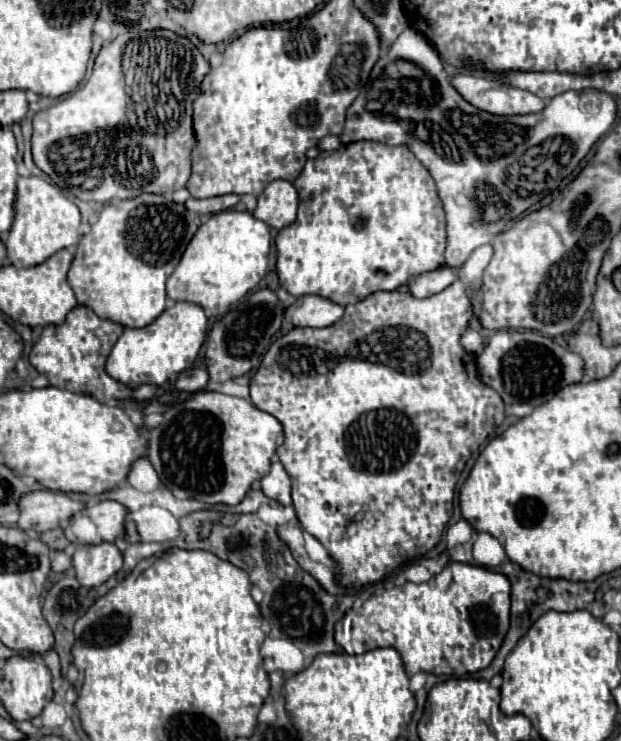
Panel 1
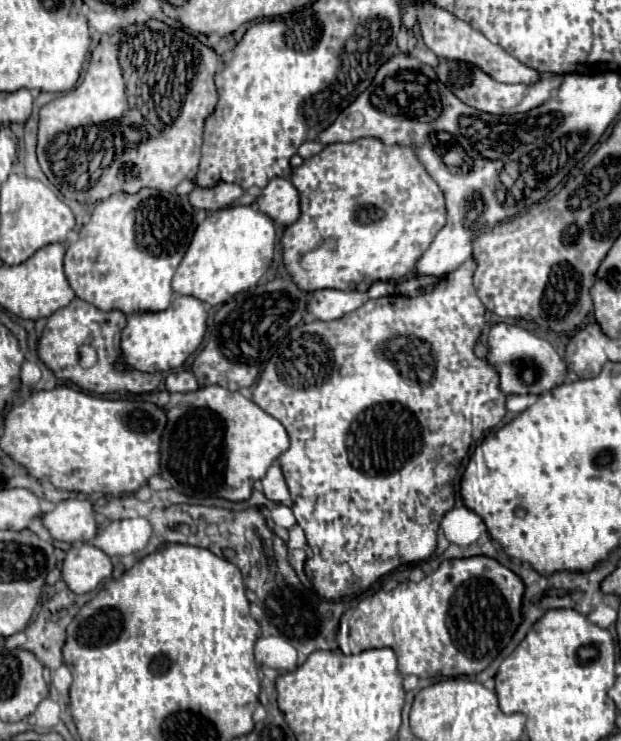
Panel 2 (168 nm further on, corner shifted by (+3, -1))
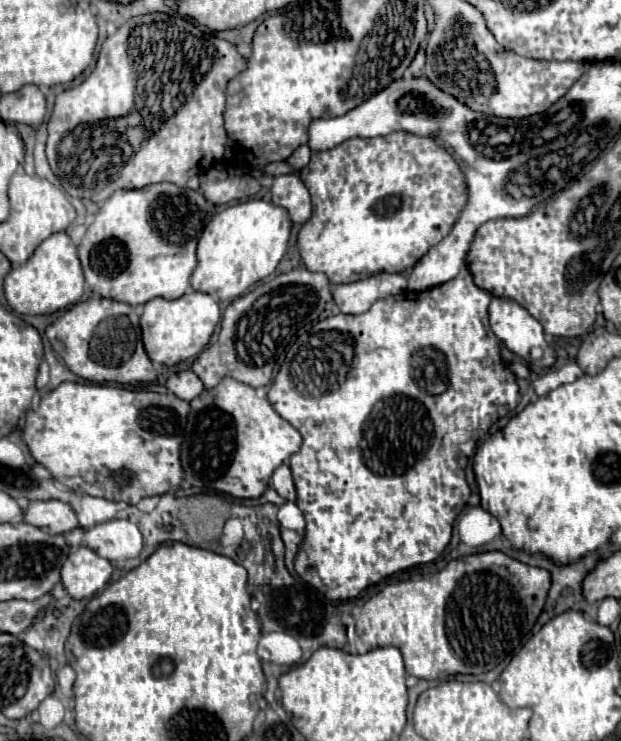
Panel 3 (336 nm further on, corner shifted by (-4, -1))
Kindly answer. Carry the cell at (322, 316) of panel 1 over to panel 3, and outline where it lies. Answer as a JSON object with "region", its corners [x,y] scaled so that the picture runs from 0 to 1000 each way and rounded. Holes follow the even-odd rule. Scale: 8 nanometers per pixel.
{"region":[[[607,368],[585,379],[543,385],[536,404],[552,422],[588,422],[607,404],[643,398],[655,390],[655,377],[643,368]]]}

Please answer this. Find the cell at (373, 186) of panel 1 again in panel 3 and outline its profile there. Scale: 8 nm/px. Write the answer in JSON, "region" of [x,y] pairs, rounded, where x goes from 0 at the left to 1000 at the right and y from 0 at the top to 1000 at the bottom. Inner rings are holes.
{"region":[[[636,177],[630,182],[620,185],[601,185],[601,188],[588,188],[588,185],[568,185],[559,188],[556,193],[530,201],[530,204],[514,204],[514,206],[501,206],[501,217],[494,225],[488,225],[481,231],[488,247],[494,250],[501,269],[504,269],[504,290],[501,296],[485,306],[481,312],[481,341],[485,350],[491,355],[491,360],[498,366],[507,368],[523,368],[530,374],[530,379],[536,385],[546,382],[568,382],[578,377],[588,377],[594,371],[623,366],[623,368],[649,368],[655,360],[665,360],[697,331],[704,331],[733,304],[742,282],[752,274],[752,247],[749,247],[749,236],[739,225],[739,220],[733,220],[733,215],[726,212],[726,206],[720,206],[720,201],[713,201],[710,196],[704,196],[697,190],[697,185],[675,185],[655,177]]]}

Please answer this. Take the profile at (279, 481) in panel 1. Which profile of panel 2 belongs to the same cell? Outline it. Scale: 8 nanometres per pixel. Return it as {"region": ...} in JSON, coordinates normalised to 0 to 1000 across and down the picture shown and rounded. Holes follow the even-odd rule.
{"region":[[[441,625],[428,644],[419,649],[419,660],[422,665],[435,673],[435,676],[444,676],[444,679],[457,679],[457,682],[470,682],[470,673],[467,673],[467,663],[464,663],[464,655],[457,649],[457,641],[451,636],[451,628]]]}

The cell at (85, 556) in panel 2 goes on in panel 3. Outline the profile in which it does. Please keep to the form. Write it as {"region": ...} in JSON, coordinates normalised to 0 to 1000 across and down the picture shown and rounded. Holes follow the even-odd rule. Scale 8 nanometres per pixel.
{"region":[[[127,738],[111,746],[98,768],[98,784],[105,798],[118,808],[150,806],[163,798],[182,773],[182,765],[172,754],[159,752],[140,738]]]}

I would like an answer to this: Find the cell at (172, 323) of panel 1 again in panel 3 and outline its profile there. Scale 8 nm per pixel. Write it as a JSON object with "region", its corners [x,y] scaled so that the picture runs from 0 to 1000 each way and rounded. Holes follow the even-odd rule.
{"region":[[[298,395],[288,404],[262,404],[250,401],[233,409],[227,425],[227,447],[230,447],[230,466],[246,490],[262,493],[285,493],[298,484],[317,482],[330,466],[337,463],[346,439],[353,436],[356,420],[353,409],[333,395]]]}

